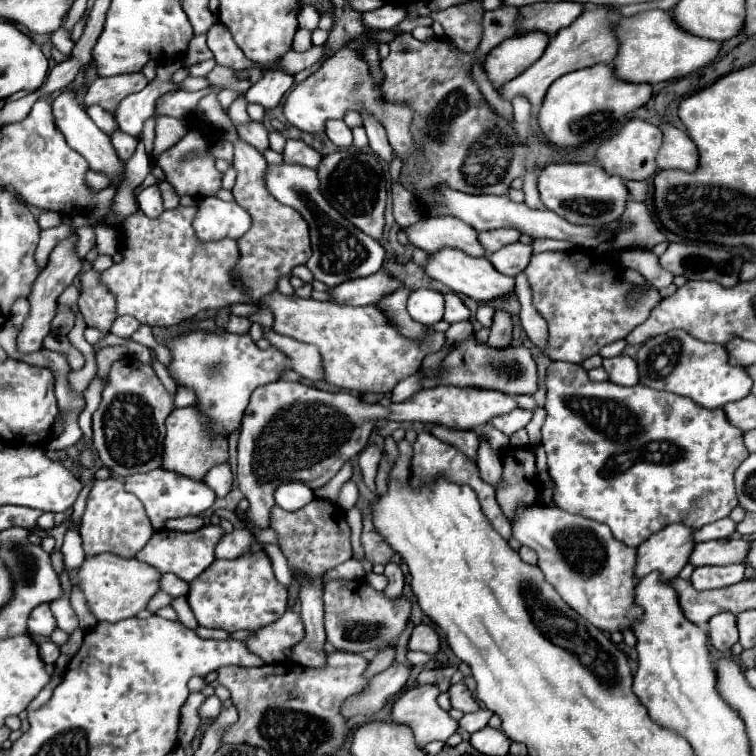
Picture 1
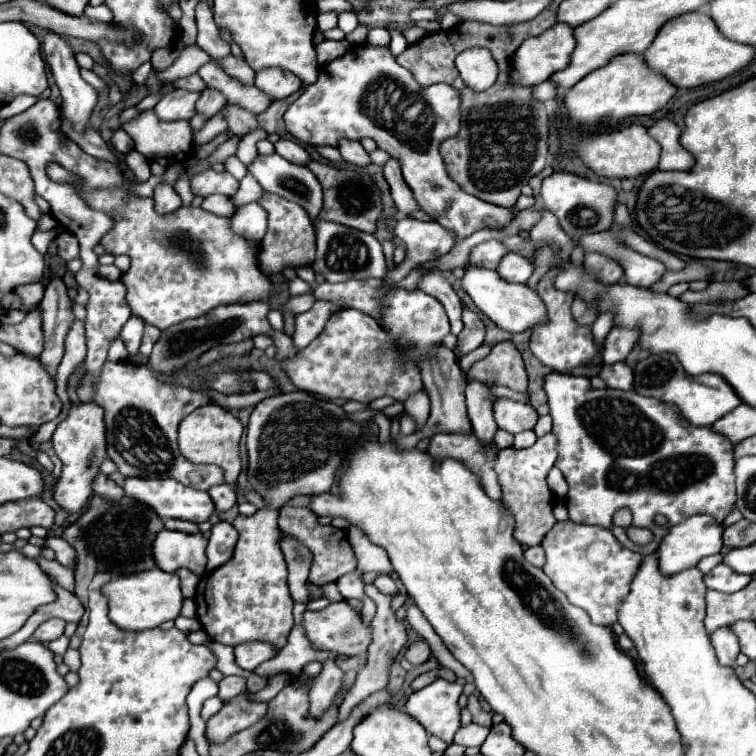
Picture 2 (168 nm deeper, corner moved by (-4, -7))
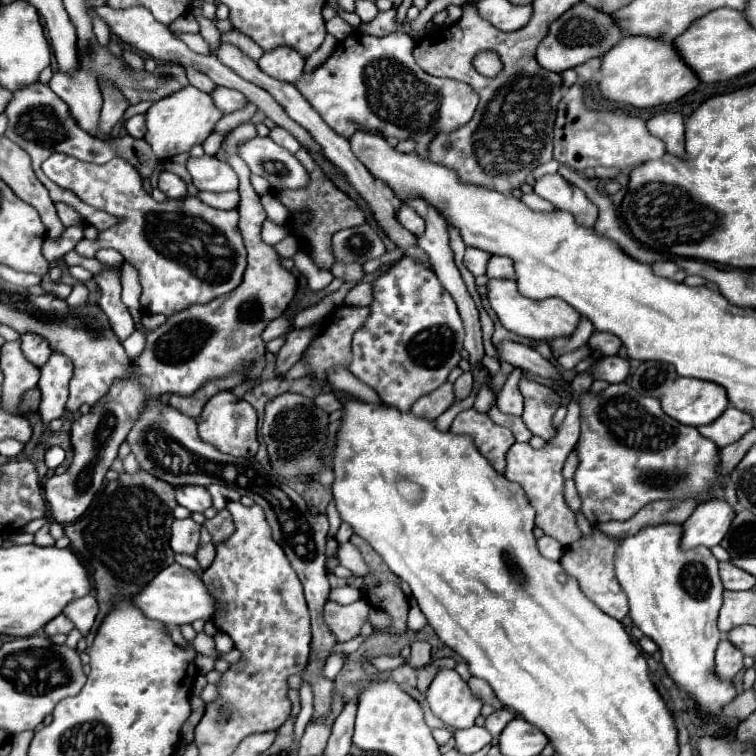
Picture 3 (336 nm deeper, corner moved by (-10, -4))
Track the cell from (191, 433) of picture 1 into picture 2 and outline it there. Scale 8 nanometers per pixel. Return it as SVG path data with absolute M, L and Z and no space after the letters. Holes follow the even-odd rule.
M207 404L193 410L179 426L179 448L187 456L189 462L195 464L217 464L225 468L227 482L235 482L241 472L241 456L239 456L239 440L243 434L243 424L231 410L221 408L217 404Z

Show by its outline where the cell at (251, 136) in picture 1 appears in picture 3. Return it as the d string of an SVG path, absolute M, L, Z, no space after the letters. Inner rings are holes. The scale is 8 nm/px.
M217 87L213 91L213 101L215 101L215 107L227 115L227 113L235 113L239 109L243 109L249 101L243 97L243 93L239 91L233 91L233 89L227 89L227 87Z

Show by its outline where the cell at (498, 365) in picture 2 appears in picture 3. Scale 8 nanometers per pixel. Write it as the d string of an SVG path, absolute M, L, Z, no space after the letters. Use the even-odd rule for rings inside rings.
M523 377L523 381L519 381L519 391L525 397L525 411L523 411L523 423L527 425L527 429L533 435L543 437L545 441L553 437L555 427L551 425L553 413L557 411L561 397L555 389L529 381Z

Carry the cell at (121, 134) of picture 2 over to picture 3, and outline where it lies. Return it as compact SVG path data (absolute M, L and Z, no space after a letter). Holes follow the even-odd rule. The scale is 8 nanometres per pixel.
M135 115L135 117L127 119L127 121L125 121L125 129L127 129L127 133L129 133L131 137L141 139L141 137L145 135L145 119L143 119L143 115Z

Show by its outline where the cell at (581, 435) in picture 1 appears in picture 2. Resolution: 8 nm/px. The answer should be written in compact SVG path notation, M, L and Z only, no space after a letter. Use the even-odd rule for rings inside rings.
M549 372L543 378L543 390L549 398L549 408L553 416L553 432L557 432L557 462L555 466L563 472L569 492L567 492L567 510L569 520L581 524L597 524L609 528L613 536L635 550L637 554L645 556L657 550L663 536L669 532L671 526L679 524L681 520L693 514L709 514L723 522L723 518L735 506L735 474L733 474L733 444L715 434L711 428L693 426L673 404L661 402L657 398L645 398L637 392L629 390L593 390L589 378L585 376L571 376L561 372ZM619 508L631 508L635 528L649 528L653 532L653 540L649 544L635 544L627 538L627 530L613 524L613 514ZM657 518L663 518L663 524L657 524Z

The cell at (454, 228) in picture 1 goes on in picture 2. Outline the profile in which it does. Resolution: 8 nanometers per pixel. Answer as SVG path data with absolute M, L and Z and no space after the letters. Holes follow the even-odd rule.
M401 218L395 226L395 236L407 246L405 260L387 270L385 286L401 282L419 262L435 262L453 248L453 232L445 232L437 222L423 222L415 218Z

